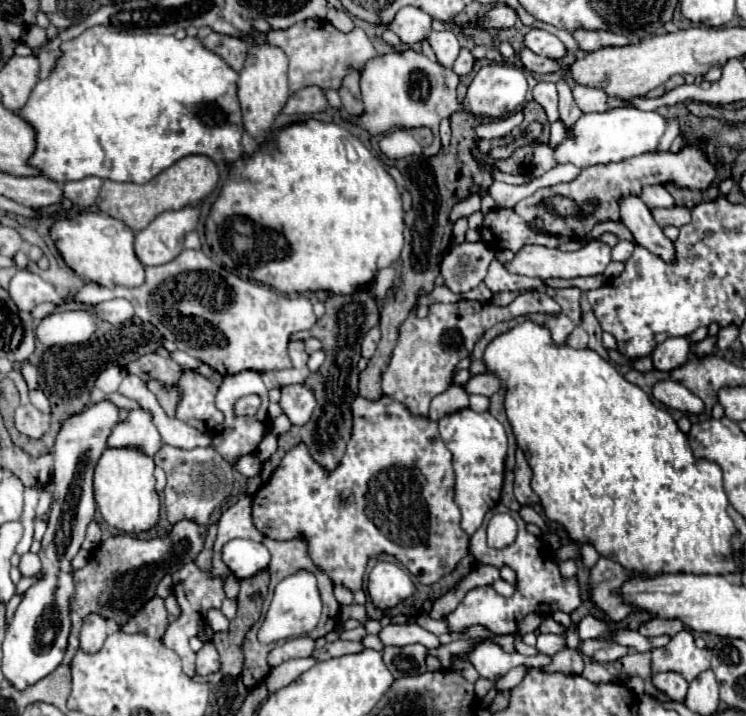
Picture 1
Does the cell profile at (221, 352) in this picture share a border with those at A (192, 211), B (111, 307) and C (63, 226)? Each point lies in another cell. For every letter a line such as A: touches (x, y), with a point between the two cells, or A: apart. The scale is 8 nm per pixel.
A: touches (166, 262)
B: touches (123, 298)
C: touches (127, 286)

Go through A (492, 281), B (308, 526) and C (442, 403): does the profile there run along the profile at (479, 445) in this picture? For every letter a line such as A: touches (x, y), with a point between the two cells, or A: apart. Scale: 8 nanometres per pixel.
A: apart
B: touches (455, 479)
C: touches (453, 412)

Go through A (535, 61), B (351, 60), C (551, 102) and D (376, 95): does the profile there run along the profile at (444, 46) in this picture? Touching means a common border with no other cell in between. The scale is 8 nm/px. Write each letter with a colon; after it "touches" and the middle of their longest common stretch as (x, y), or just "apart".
A: apart
B: apart
C: apart
D: touches (442, 65)

